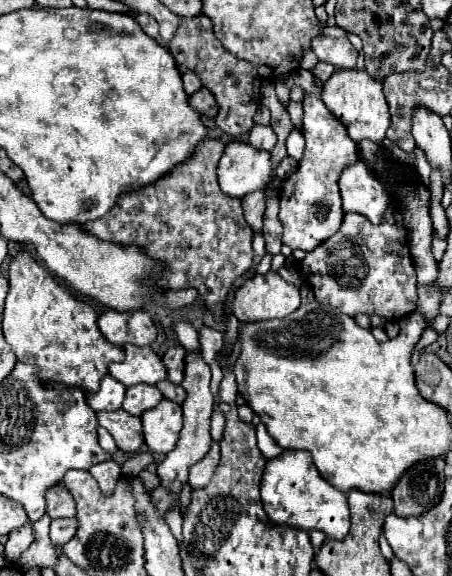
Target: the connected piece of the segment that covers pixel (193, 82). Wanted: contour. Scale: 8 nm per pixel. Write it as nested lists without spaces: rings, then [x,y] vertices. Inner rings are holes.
[[[184,72],[182,74],[182,80],[184,80],[184,86],[186,86],[186,92],[188,94],[194,94],[198,88],[202,88],[202,82],[198,80],[198,76],[196,76],[196,72]]]

